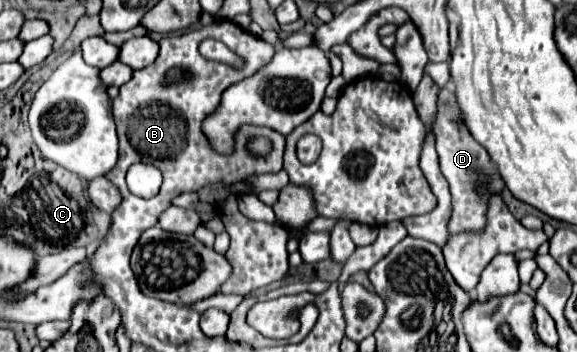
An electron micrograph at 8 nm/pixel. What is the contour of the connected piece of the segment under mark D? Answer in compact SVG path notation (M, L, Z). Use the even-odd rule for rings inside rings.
M443 88L437 96L437 114L431 124L431 130L437 138L437 156L443 176L447 178L453 194L453 216L449 220L449 232L481 232L487 224L487 204L491 194L501 194L503 180L491 162L487 150L473 140L469 130L461 122L461 110L457 110L457 100L451 88ZM479 178L485 178L485 184L479 186Z

